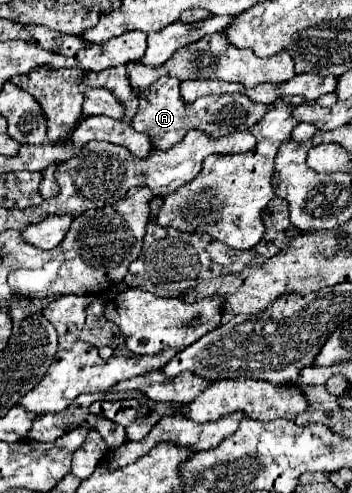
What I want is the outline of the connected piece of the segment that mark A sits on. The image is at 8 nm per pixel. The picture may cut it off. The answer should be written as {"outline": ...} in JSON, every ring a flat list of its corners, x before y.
{"outline":[[163,76,157,82,153,82,151,88,137,92,139,96,139,108,133,120,135,130,147,132,151,146,157,150,167,150,181,142,189,130,203,130,209,138,221,138,235,132,247,132,251,126,255,126,267,110,271,110,271,104,253,102,245,94,219,94,219,96,201,96,195,102,187,104,179,96,179,84,177,78]]}

